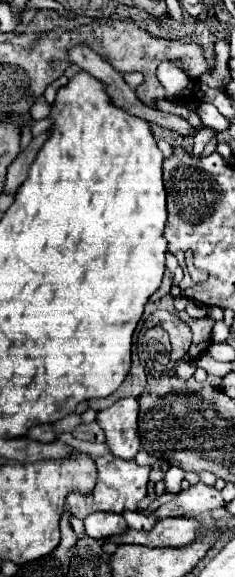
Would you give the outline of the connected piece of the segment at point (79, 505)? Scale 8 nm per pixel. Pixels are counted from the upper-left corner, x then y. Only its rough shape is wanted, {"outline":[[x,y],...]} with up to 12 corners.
{"outline":[[71,444],[97,466],[89,496],[69,494],[67,510],[137,510],[147,494],[149,466],[109,454],[105,444]]}

